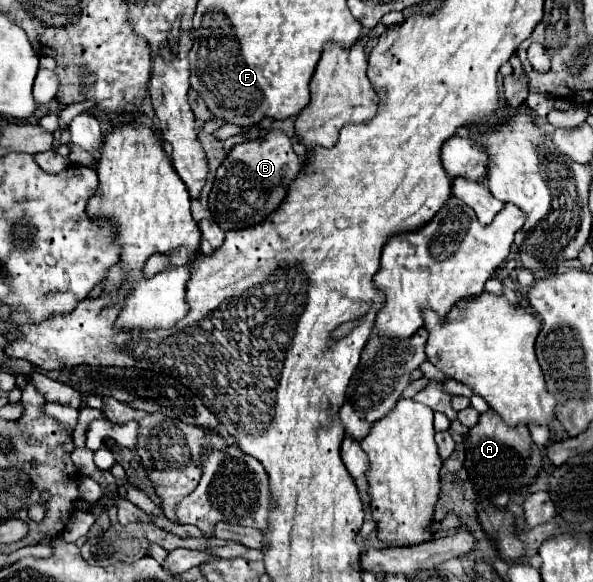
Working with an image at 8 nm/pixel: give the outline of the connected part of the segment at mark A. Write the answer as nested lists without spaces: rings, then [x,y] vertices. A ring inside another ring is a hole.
[[[496,411],[480,413],[478,423],[470,429],[468,435],[468,449],[466,449],[466,463],[464,463],[474,491],[480,499],[492,499],[498,493],[506,491],[510,495],[518,495],[528,489],[538,471],[542,469],[542,455],[536,443],[532,441],[528,427],[506,427]]]

